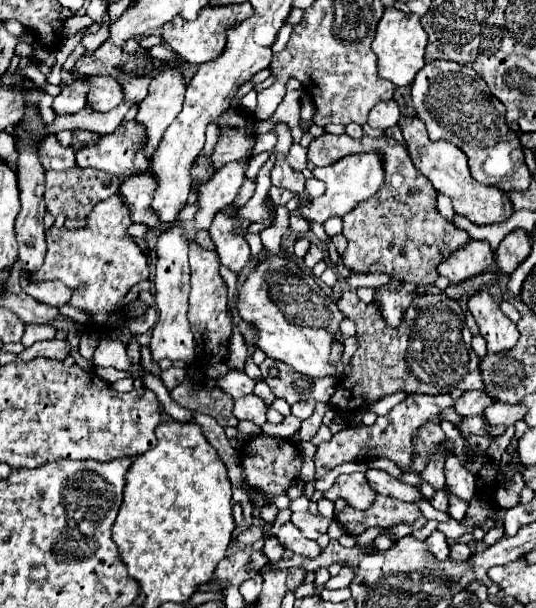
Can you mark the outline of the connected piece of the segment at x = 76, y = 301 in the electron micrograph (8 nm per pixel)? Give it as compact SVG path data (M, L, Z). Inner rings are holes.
M114 193L112 197L94 206L86 226L72 230L51 227L45 232L48 251L44 263L38 269L38 273L30 277L30 283L50 279L62 281L74 291L68 305L88 313L90 323L94 327L106 327L110 315L118 311L118 305L128 295L128 291L138 281L148 279L150 273L148 259L144 257L142 249L134 243L134 239L128 235L130 225L130 207L126 205L126 201L122 201L122 197L118 197L118 193ZM80 283L86 283L88 289L76 291Z

